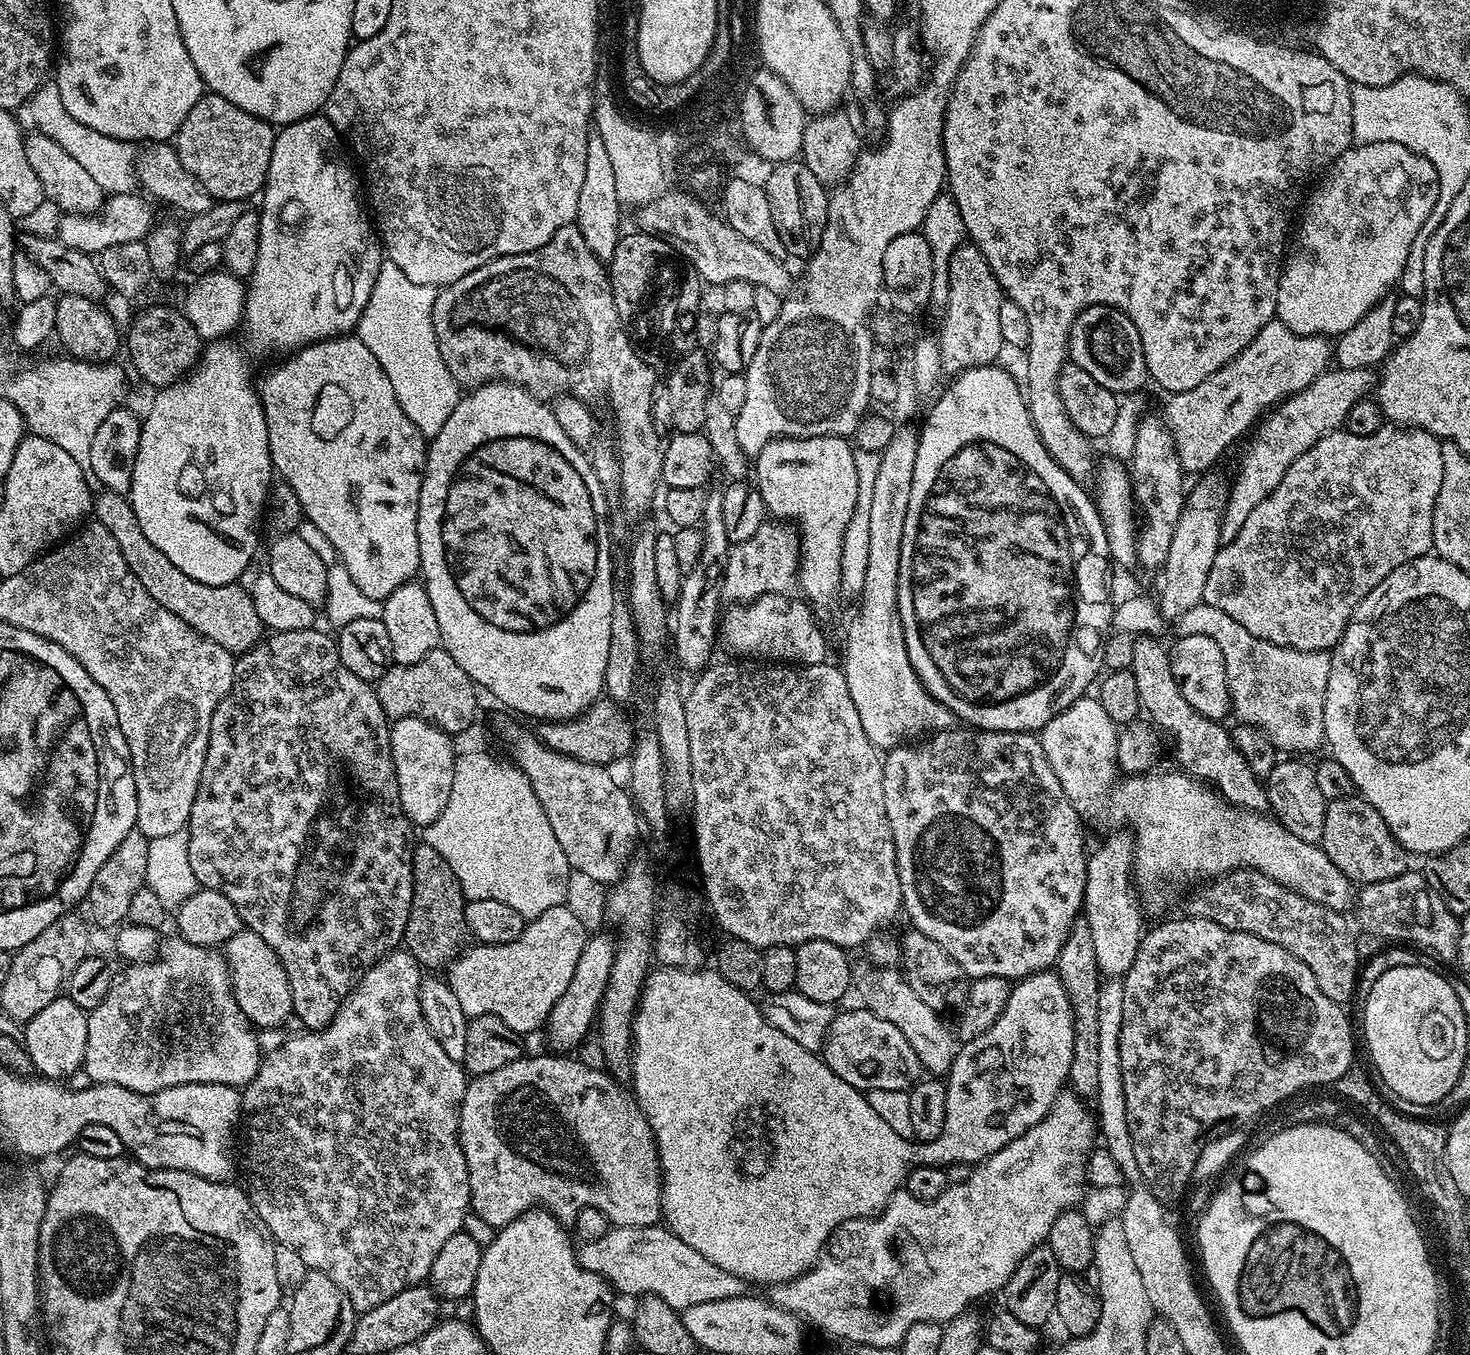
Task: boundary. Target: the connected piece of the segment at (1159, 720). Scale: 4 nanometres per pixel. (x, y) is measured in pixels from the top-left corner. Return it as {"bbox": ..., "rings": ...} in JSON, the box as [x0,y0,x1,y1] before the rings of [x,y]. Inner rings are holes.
{"bbox":[1131,635,1266,810],"rings":[[[1137,635],[1134,642],[1134,662],[1131,669],[1134,674],[1134,682],[1138,685],[1138,698],[1143,715],[1163,733],[1169,732],[1172,735],[1172,740],[1176,743],[1176,756],[1180,759],[1179,767],[1189,776],[1195,776],[1197,780],[1207,782],[1224,799],[1234,805],[1253,810],[1263,809],[1266,804],[1265,785],[1257,780],[1256,775],[1248,769],[1242,754],[1238,754],[1238,750],[1232,744],[1229,729],[1227,727],[1224,729],[1225,725],[1221,721],[1211,720],[1198,714],[1198,710],[1194,710],[1194,706],[1190,706],[1190,702],[1186,702],[1186,698],[1182,698],[1180,687],[1174,678],[1174,670],[1170,666],[1169,649],[1162,641],[1164,640],[1155,635]]]}

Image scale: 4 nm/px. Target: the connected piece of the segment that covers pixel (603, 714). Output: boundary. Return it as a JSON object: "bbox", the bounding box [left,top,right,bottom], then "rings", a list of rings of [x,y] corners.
{"bbox":[544,696,635,766],"rings":[[[602,696],[575,719],[557,723],[556,732],[545,734],[544,741],[556,752],[563,752],[576,760],[610,766],[612,762],[627,759],[635,748],[634,724],[625,708],[623,703]]]}

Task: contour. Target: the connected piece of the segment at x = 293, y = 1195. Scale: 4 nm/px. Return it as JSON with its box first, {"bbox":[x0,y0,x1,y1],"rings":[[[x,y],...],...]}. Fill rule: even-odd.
{"bbox":[242,950,470,1313],"rings":[[[397,950],[388,953],[383,960],[379,960],[372,969],[364,973],[364,977],[358,982],[358,986],[348,997],[344,1003],[340,1005],[340,1009],[336,1013],[333,1020],[328,1021],[325,1028],[319,1030],[308,1030],[303,1034],[305,1036],[292,1036],[285,1044],[280,1044],[272,1053],[265,1055],[260,1062],[258,1074],[254,1074],[254,1078],[243,1089],[242,1092],[242,1112],[243,1123],[248,1123],[251,1131],[248,1134],[248,1184],[246,1183],[246,1191],[248,1198],[251,1200],[254,1210],[258,1214],[258,1218],[262,1218],[264,1227],[272,1236],[277,1244],[284,1244],[286,1247],[292,1247],[298,1252],[299,1257],[304,1261],[308,1270],[313,1272],[321,1272],[326,1274],[335,1284],[344,1291],[347,1303],[351,1304],[356,1309],[357,1313],[369,1312],[374,1306],[378,1306],[382,1302],[386,1302],[390,1298],[394,1298],[394,1294],[398,1294],[404,1288],[410,1288],[419,1285],[421,1282],[429,1279],[432,1271],[432,1263],[438,1254],[438,1250],[442,1250],[442,1245],[446,1243],[446,1238],[450,1238],[455,1232],[461,1231],[465,1227],[464,1215],[469,1215],[470,1212],[470,1186],[468,1185],[468,1167],[466,1166],[466,1158],[464,1152],[460,1149],[460,1103],[464,1097],[464,1089],[466,1087],[466,1075],[460,1069],[461,1065],[457,1061],[450,1058],[450,1054],[446,1054],[446,1050],[442,1050],[439,1040],[434,1033],[428,1029],[426,1022],[422,1018],[422,1006],[420,1005],[420,982],[422,979],[422,965],[413,958],[407,950]]]}

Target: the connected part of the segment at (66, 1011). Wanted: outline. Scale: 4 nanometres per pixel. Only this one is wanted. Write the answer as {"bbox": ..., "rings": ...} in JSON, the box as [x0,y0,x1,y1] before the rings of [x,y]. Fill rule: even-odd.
{"bbox":[23,998,88,1082],"rings":[[[61,998],[50,1002],[46,1010],[38,1010],[32,1020],[23,1025],[23,1045],[32,1059],[32,1067],[41,1077],[53,1082],[63,1081],[63,1076],[72,1076],[81,1071],[86,1054],[86,1034],[88,1033],[88,1013],[74,1002]]]}

